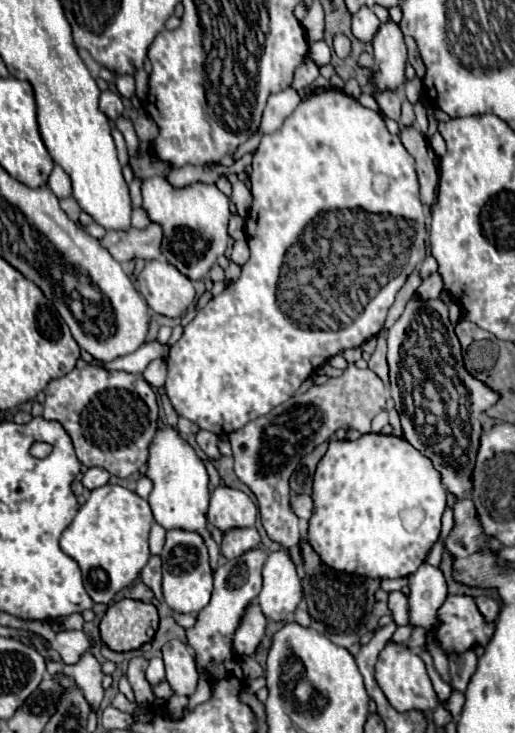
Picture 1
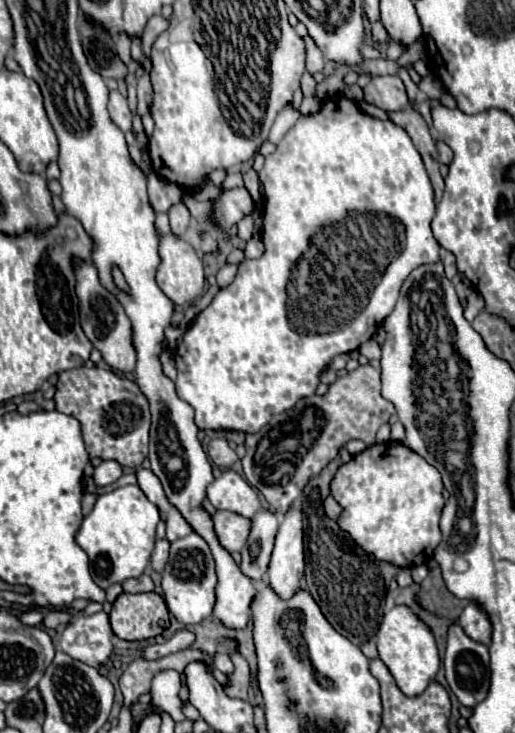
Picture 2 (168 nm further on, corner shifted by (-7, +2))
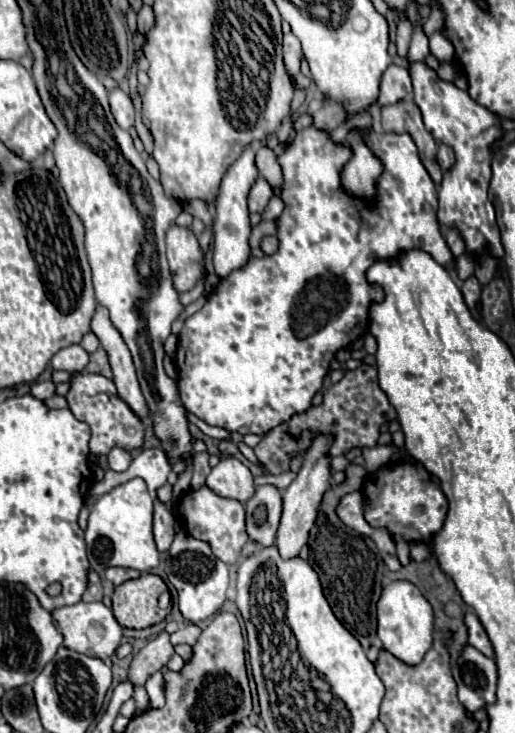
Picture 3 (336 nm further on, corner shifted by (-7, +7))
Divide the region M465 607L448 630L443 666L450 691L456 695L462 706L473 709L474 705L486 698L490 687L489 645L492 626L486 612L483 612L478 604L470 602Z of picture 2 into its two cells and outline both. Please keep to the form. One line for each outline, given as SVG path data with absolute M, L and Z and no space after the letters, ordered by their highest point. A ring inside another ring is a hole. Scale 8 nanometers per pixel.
M471 602L465 607L456 622L468 637L489 647L492 639L492 626L486 612L483 612L478 604Z
M457 622L450 626L447 634L447 649L443 659L447 685L460 704L473 709L474 705L482 702L488 694L490 687L489 647L468 637Z

